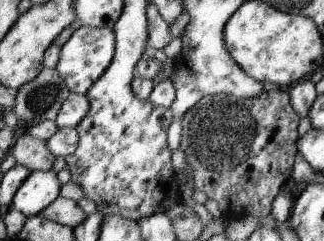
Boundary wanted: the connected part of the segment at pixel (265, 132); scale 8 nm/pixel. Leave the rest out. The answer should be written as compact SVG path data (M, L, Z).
M280 88L263 90L259 97L253 99L241 99L225 93L202 97L182 117L180 148L185 152L185 160L193 171L195 190L203 191L207 199L217 201L225 225L227 221L242 216L253 215L262 221L271 216L273 199L292 179L295 155L298 153L299 120L291 105L289 92Z

